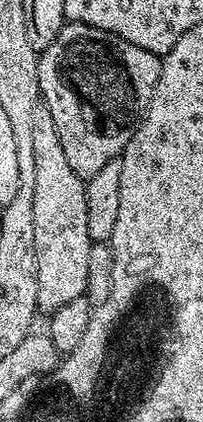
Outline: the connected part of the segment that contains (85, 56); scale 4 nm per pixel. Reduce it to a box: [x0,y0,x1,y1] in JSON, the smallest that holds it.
[39,22,162,181]

